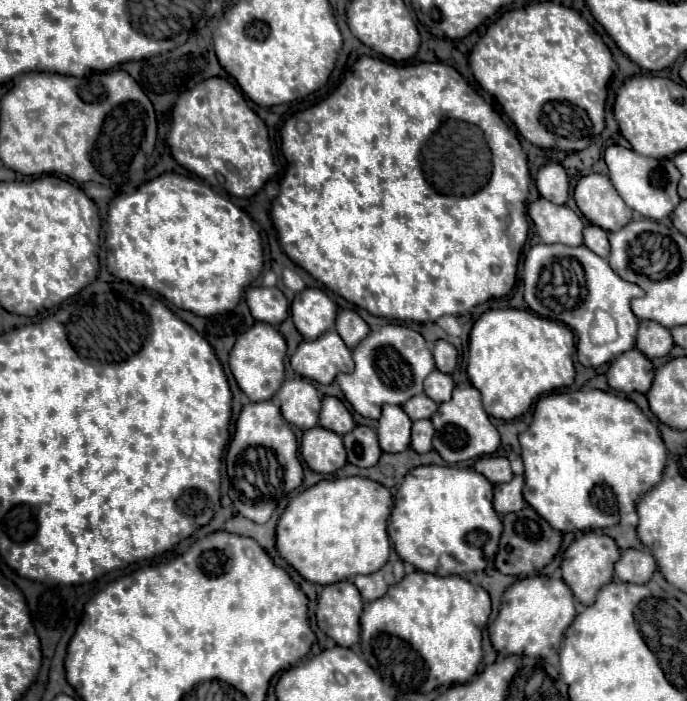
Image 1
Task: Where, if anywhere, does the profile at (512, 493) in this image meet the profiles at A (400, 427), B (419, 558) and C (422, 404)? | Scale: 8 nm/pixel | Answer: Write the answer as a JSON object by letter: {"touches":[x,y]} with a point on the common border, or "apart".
{"A":"apart","B":{"touches":[492,503]},"C":"apart"}

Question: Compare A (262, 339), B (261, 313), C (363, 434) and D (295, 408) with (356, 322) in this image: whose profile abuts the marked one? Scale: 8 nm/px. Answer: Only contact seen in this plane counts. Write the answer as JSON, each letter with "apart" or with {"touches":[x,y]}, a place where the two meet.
{"A":"apart","B":"apart","C":"apart","D":"apart"}

